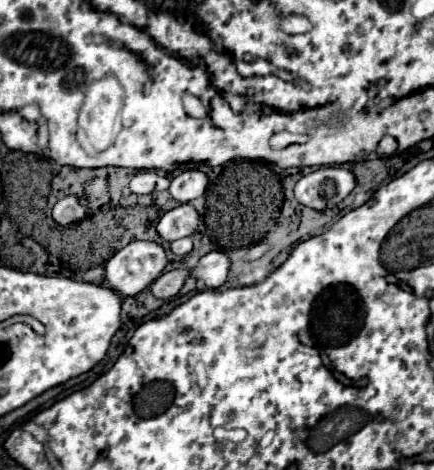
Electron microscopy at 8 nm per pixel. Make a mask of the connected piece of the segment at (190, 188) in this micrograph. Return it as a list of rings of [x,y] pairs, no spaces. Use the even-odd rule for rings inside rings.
[[[187,170],[171,180],[171,196],[177,202],[191,202],[199,198],[207,188],[207,176],[199,170]]]

